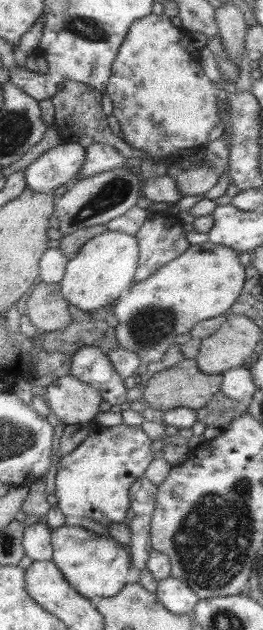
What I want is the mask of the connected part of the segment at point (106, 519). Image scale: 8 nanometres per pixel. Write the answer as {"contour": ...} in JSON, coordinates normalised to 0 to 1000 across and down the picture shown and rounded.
{"contour":[[[540,675],[376,676],[369,687],[350,681],[335,694],[297,710],[228,727],[221,733],[209,757],[209,786],[221,789],[217,805],[228,806],[262,832],[289,830],[308,821],[342,821],[399,835],[430,833],[430,830],[468,830],[487,808],[498,806],[498,775],[510,765],[551,754],[567,738],[593,725],[586,716],[578,716],[578,695],[540,679]]]}

